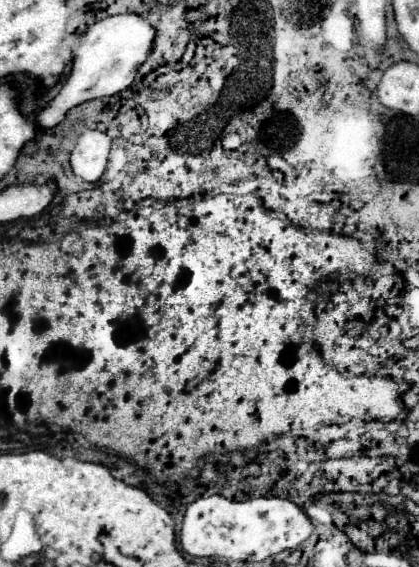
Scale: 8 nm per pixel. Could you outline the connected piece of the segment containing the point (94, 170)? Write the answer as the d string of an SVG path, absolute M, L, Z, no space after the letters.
M85 131L71 151L73 173L87 183L97 183L105 171L111 139L103 131Z

